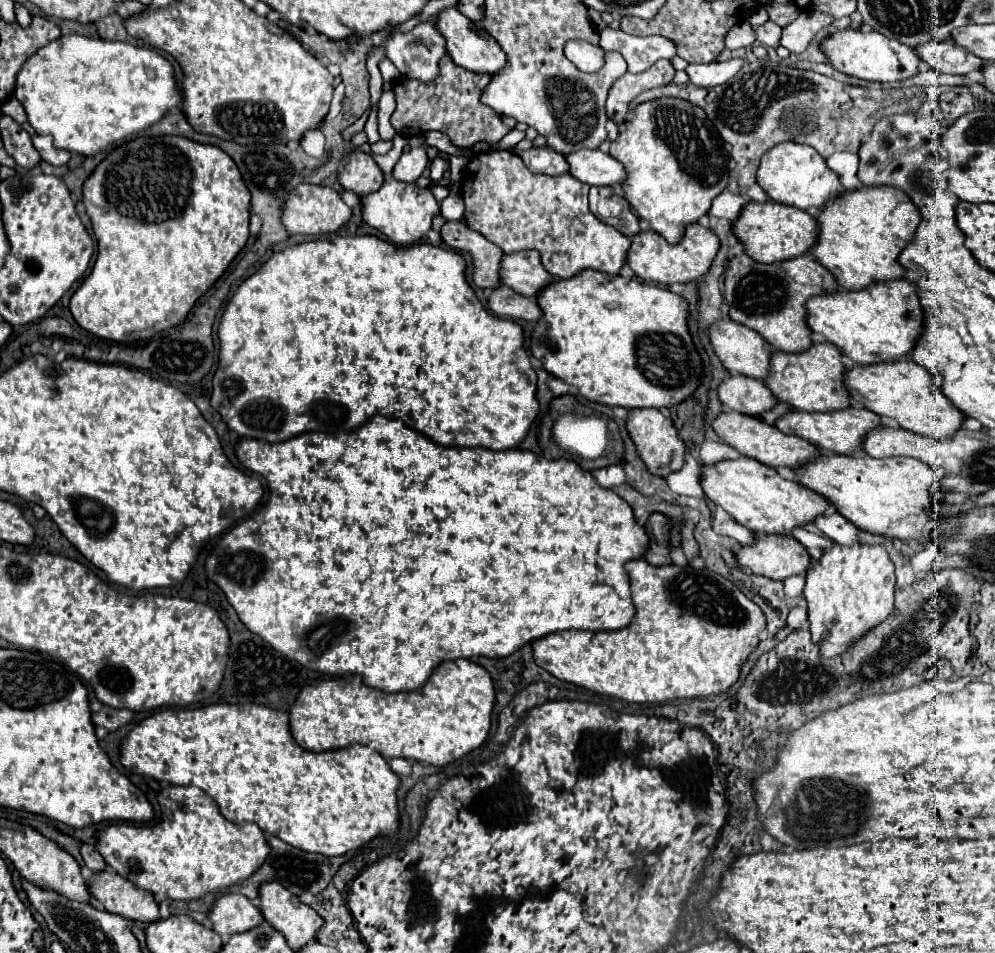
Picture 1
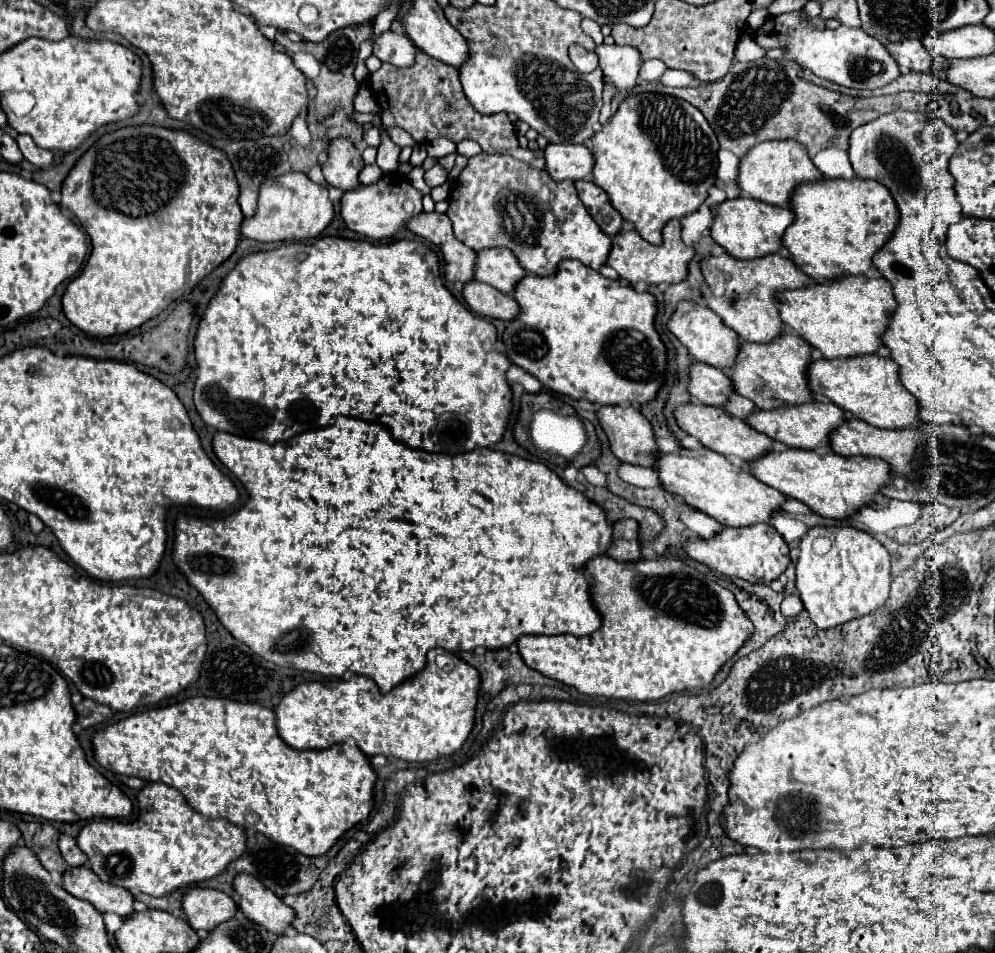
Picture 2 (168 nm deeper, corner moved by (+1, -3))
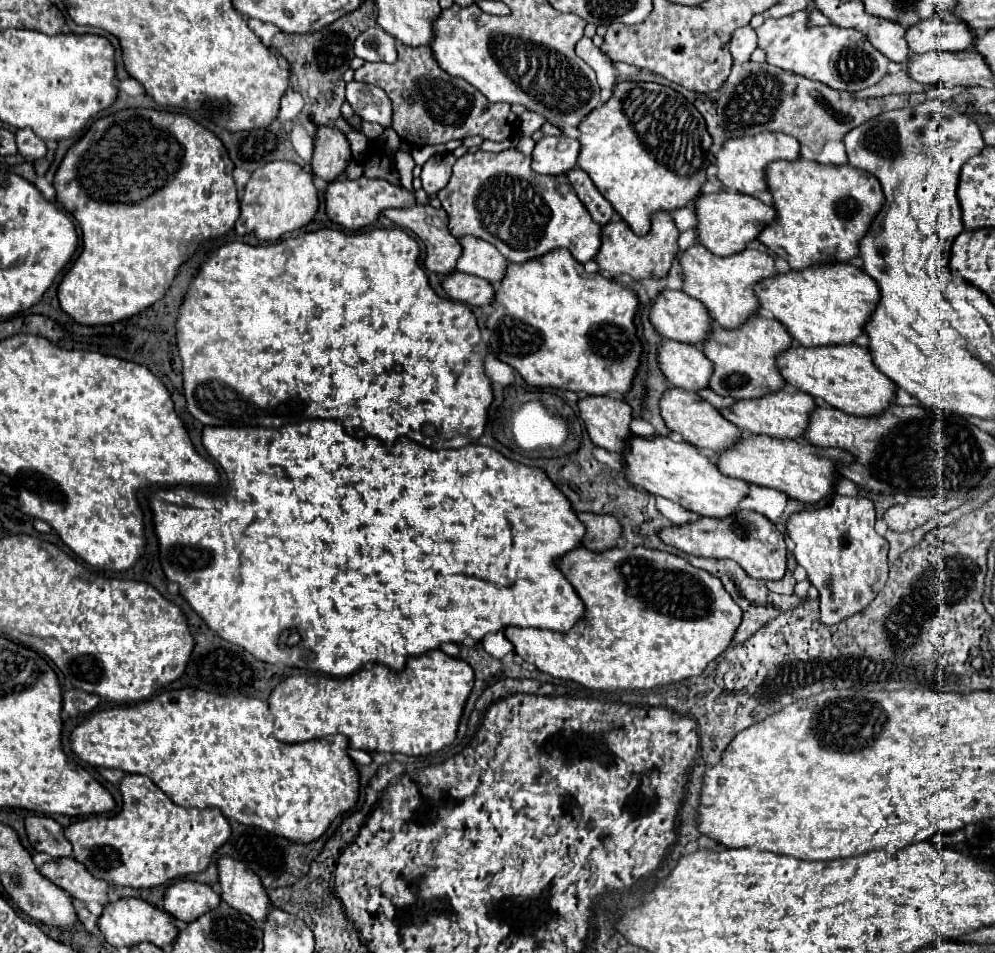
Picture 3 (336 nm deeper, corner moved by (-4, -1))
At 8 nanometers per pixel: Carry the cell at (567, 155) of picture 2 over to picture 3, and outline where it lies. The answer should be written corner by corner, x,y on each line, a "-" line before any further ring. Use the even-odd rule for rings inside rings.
566,135
542,137
532,153
532,169
542,175
566,175
576,167
580,141

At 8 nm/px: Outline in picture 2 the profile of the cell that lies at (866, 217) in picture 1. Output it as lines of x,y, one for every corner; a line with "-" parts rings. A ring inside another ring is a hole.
821,177
819,181
801,183
793,189
791,211
795,215
795,221
783,233
783,247
789,251
791,261
795,261
795,265
815,283
827,283
843,275
861,275
873,269
871,257
891,237
893,229
897,227
897,215
899,215
889,189
885,189
881,183
873,179
859,179
859,177
851,179

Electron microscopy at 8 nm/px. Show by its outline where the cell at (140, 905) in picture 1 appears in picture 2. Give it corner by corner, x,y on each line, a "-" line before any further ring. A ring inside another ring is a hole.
87,865
67,869
63,873
63,889
77,899
89,901
99,913
111,911
119,917
133,913
133,895
123,887
99,881

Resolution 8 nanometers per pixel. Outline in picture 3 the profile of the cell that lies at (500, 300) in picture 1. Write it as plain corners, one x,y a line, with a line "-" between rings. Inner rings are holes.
460,271
448,275
442,281
442,287
452,299
466,303
470,307
486,307
486,305
492,305
492,299
496,299
496,291
492,283

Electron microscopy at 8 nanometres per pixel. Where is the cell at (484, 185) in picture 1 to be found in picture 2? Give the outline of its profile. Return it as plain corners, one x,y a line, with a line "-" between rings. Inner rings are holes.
481,151
471,157
467,167
459,173
449,193
447,217
453,223
453,233
471,249
507,247
517,257
519,265
533,275
553,275
561,259
577,259
591,269
599,269
611,251
611,239
595,225
585,205
575,193
573,181
553,181
547,171
533,169
531,165
513,159
511,155
491,155

